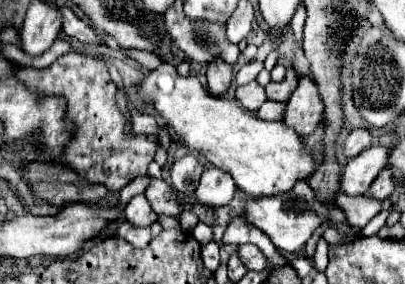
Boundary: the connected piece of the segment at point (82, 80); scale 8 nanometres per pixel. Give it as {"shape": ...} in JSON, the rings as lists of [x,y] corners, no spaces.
{"shape":[[[66,52],[44,70],[20,68],[18,80],[44,94],[64,96],[68,100],[68,118],[76,124],[76,136],[64,150],[62,162],[72,166],[82,178],[102,182],[108,190],[118,192],[136,176],[144,176],[158,148],[158,134],[126,132],[126,118],[116,104],[116,84],[100,58]]]}

